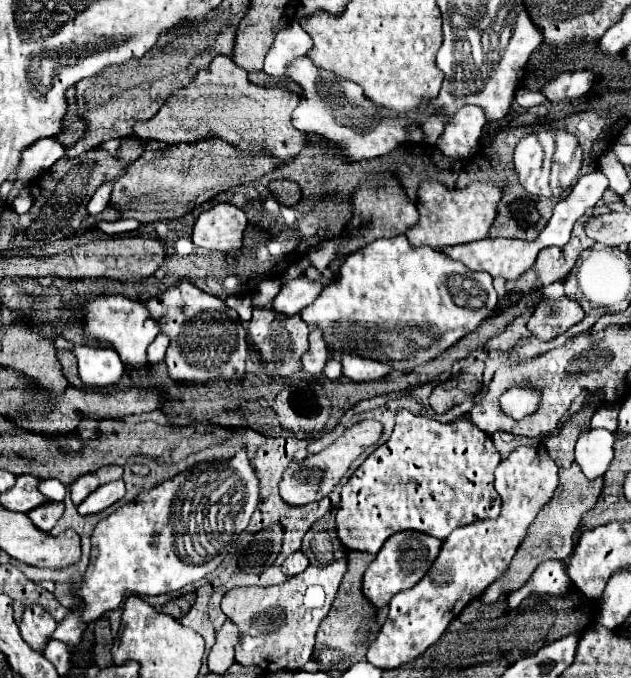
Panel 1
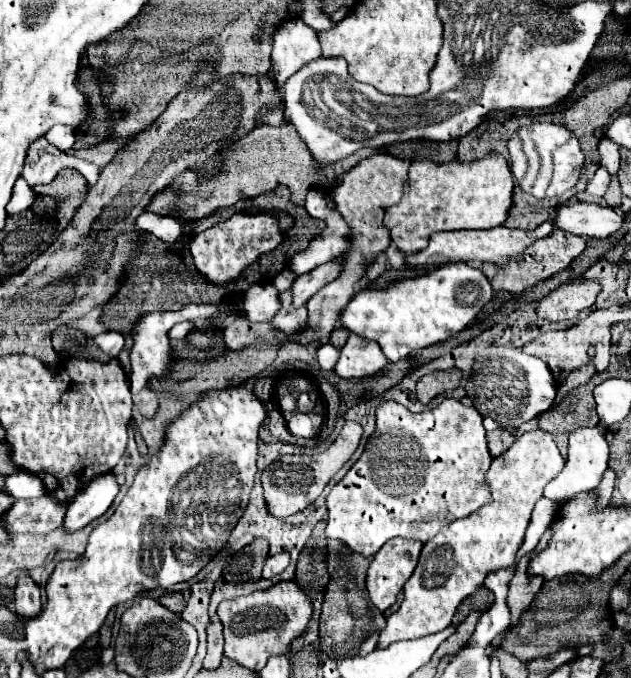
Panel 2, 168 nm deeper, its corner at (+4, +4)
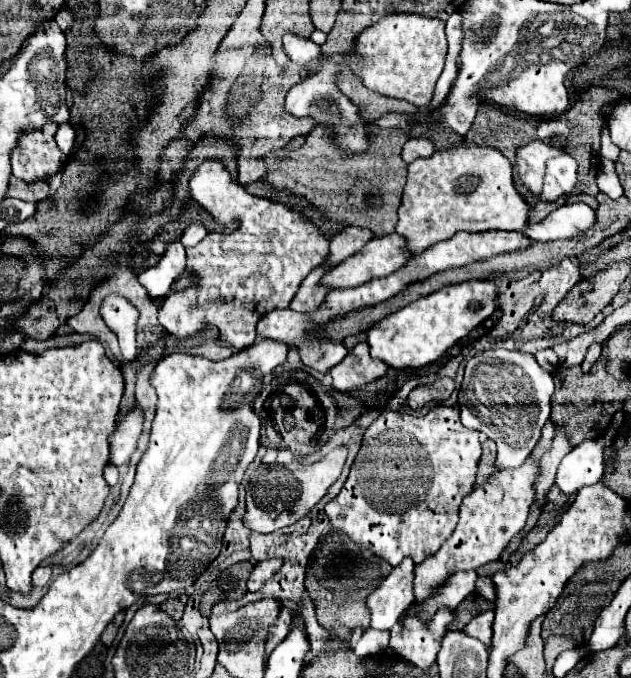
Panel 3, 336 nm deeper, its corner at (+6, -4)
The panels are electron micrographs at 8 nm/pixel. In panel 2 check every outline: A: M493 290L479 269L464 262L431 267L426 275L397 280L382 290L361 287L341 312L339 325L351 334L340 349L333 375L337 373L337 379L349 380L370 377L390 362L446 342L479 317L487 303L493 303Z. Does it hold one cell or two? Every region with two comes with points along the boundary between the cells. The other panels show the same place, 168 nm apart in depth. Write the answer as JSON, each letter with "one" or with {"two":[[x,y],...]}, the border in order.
{"A":{"two":[[351,334],[358,334],[374,340],[389,362]]}}

